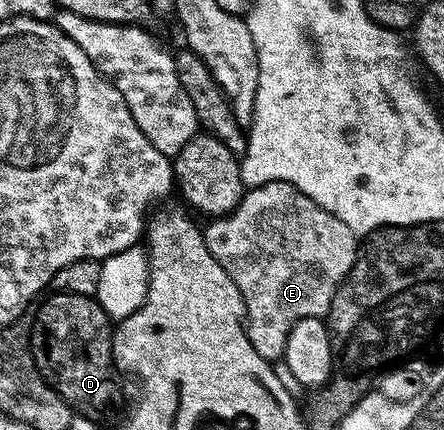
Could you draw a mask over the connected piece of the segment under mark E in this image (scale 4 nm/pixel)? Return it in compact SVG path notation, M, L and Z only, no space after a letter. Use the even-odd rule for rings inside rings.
M272 181L259 187L249 188L243 194L234 211L211 218L207 223L210 224L205 224L204 234L206 236L206 244L208 245L208 253L212 253L212 257L216 257L216 261L220 261L220 265L224 265L228 277L232 277L232 281L236 281L236 289L240 289L242 300L246 306L246 332L256 349L256 353L260 353L260 357L271 361L281 360L286 354L286 342L288 341L290 327L296 325L296 321L301 319L317 319L329 312L334 295L338 291L338 286L346 280L352 265L358 260L359 236L354 235L352 229L348 229L348 225L344 225L344 221L340 221L340 217L328 213L328 209L316 205L316 201L312 201L312 197L300 193L300 189L296 189L296 185L288 185L284 181Z

